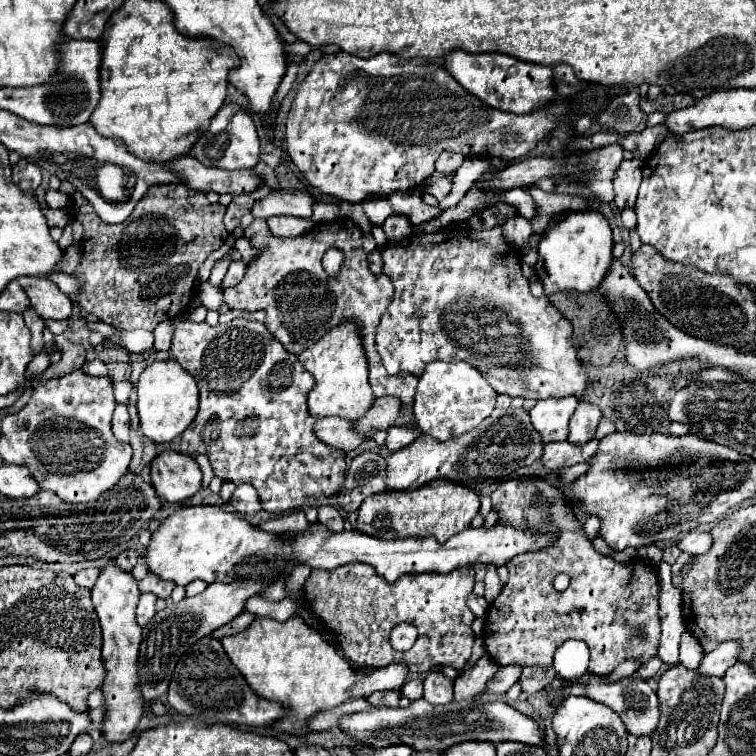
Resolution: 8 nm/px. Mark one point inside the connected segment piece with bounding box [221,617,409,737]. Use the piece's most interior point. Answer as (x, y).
(290, 662)

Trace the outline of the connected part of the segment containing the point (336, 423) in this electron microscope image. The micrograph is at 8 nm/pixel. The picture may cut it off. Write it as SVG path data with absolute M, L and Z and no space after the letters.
M341 417L319 419L317 425L313 425L313 433L317 433L319 441L325 441L325 445L341 449L343 453L349 453L363 443L363 437L355 431L355 423L349 425Z

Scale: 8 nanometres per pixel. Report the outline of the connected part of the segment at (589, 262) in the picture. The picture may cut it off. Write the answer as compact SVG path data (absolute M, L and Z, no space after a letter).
M573 211L563 221L551 223L539 241L539 259L535 273L543 281L545 295L553 293L587 293L601 285L613 263L613 239L607 219L599 211Z

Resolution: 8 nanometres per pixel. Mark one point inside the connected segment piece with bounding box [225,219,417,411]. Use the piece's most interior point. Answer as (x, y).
(287, 281)

